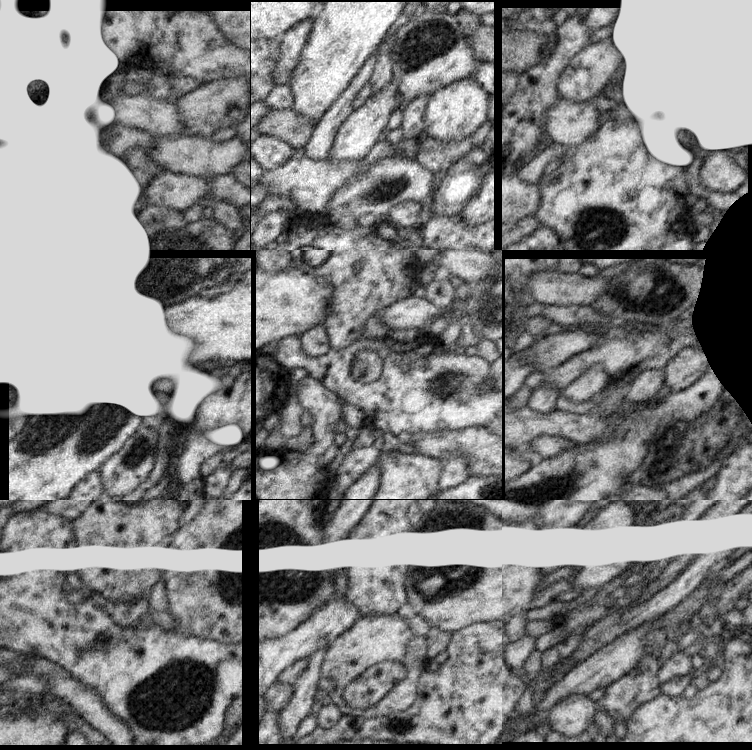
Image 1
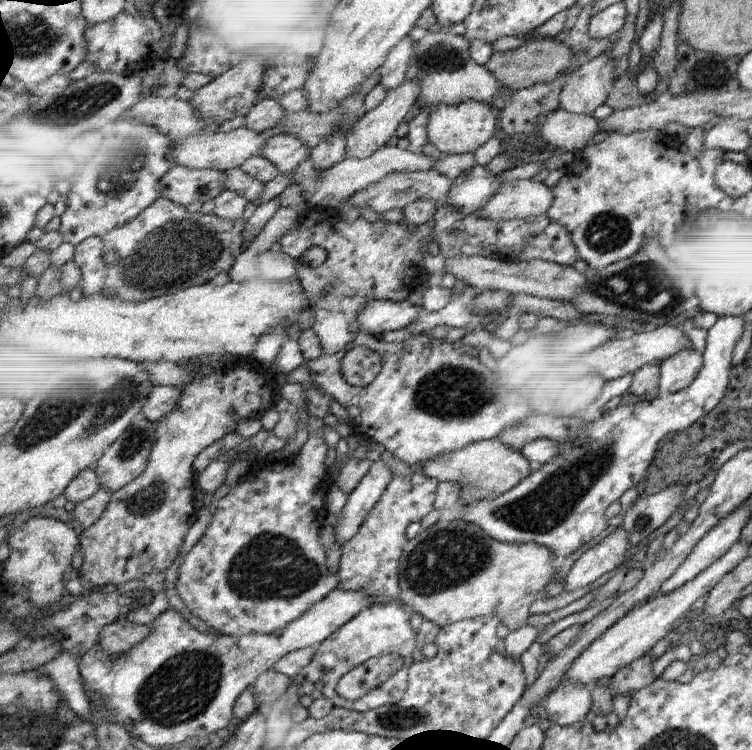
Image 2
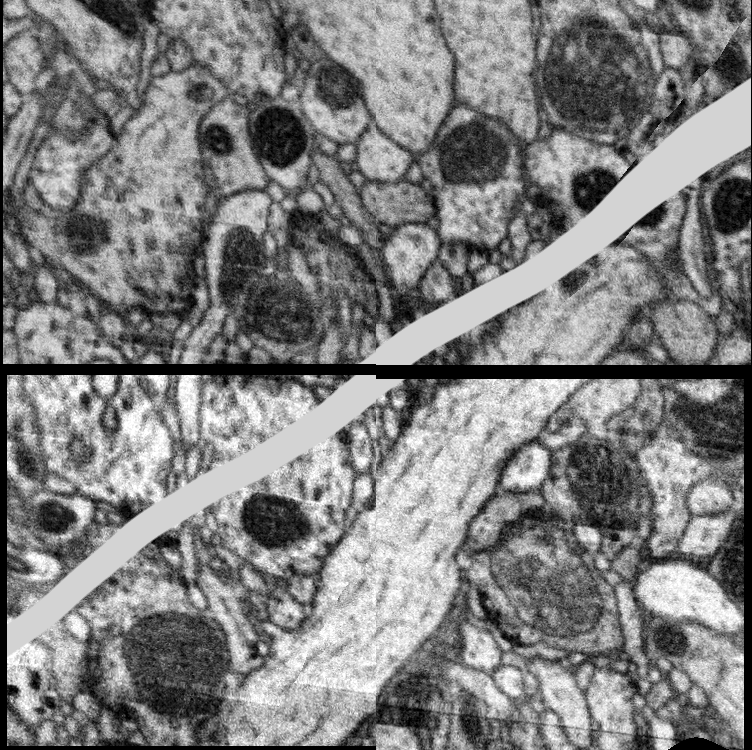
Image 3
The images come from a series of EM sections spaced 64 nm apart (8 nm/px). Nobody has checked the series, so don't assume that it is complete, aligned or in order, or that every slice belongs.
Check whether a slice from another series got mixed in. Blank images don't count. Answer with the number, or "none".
3

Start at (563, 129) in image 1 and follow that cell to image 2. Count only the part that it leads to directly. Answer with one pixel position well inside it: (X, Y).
(571, 132)

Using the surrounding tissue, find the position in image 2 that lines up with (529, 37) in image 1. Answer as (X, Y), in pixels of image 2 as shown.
(535, 54)

